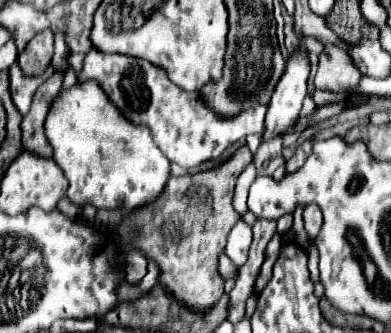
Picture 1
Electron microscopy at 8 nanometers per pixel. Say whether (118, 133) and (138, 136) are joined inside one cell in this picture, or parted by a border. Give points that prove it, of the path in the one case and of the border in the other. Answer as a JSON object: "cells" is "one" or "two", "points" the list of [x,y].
{"cells":"one","points":[[128,134]]}

